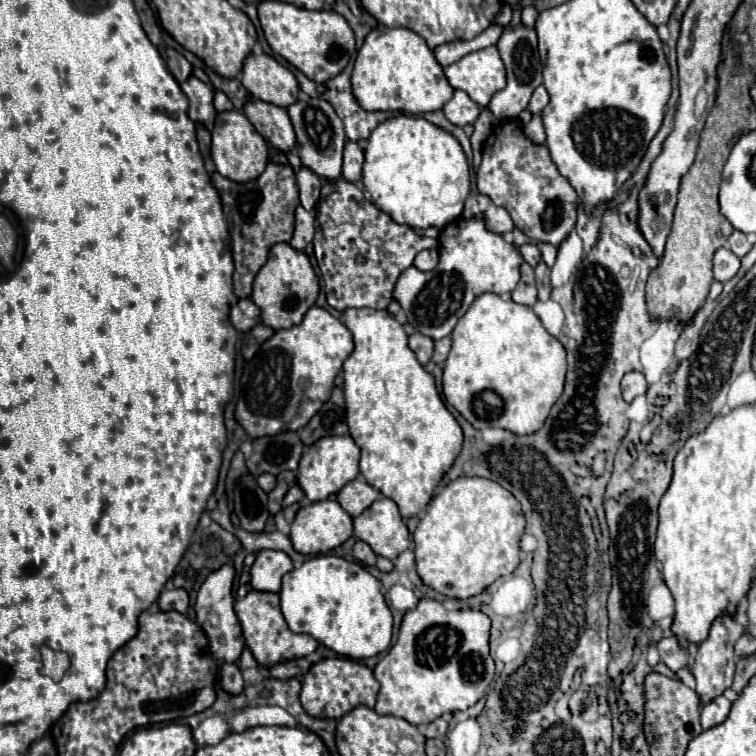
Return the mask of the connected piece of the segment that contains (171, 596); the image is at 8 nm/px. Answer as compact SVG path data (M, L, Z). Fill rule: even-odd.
M171 589L171 591L163 591L159 601L157 601L161 611L177 611L177 613L185 613L189 607L189 595L183 589Z

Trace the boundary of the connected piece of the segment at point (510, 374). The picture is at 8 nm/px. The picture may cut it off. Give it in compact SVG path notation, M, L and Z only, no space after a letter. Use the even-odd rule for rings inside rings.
M483 293L455 325L453 347L443 369L443 395L475 429L501 427L515 435L531 435L545 423L553 403L565 383L565 349L541 325L535 311L515 301L505 301L495 293Z

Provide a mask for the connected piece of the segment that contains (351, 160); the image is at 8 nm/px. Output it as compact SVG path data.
M347 141L343 153L343 179L357 183L361 179L361 167L363 167L363 151L357 149L357 143Z

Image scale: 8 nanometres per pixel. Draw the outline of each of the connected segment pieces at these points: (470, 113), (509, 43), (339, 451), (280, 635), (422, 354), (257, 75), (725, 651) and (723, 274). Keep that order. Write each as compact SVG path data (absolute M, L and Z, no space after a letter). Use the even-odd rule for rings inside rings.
M455 91L453 99L443 107L443 113L453 125L463 127L463 125L473 123L477 119L479 105L473 103L465 91Z
M519 25L513 31L505 29L499 43L497 43L497 49L499 49L501 59L503 59L505 69L507 69L507 85L505 85L505 89L501 89L493 95L489 109L497 119L509 121L509 119L515 119L523 109L527 109L527 103L533 95L533 89L539 87L543 81L541 79L541 59L537 53L537 35L533 29L527 29L523 25Z
M349 435L341 437L323 437L317 443L313 443L309 449L305 449L301 461L299 461L299 473L297 473L297 483L305 491L305 497L311 503L325 501L331 495L339 493L339 489L353 481L359 475L359 447Z
M249 591L243 599L239 599L235 603L235 615L239 619L241 631L243 631L243 639L245 645L251 649L255 661L261 667L273 667L277 663L289 661L289 659L299 659L299 657L307 657L317 649L317 641L311 635L305 633L293 633L287 623L285 617L279 609L279 595L277 593L263 593L263 591Z
M415 333L409 337L409 347L417 355L417 361L421 365L427 365L431 355L433 355L433 341L421 333Z
M249 55L241 71L241 83L251 97L285 109L293 105L299 95L295 75L269 55Z
M719 617L715 619L715 623L711 625L709 637L699 645L699 651L695 655L695 663L693 663L693 675L697 681L697 695L701 705L713 701L715 697L723 695L723 691L729 687L729 681L725 677L725 671L735 671L735 653L733 653L733 645L735 641L743 635L741 625L735 621L735 617Z
M727 247L717 249L715 257L713 257L713 275L715 275L715 279L725 283L731 277L735 277L737 271L739 271L739 257L735 253L731 253Z

